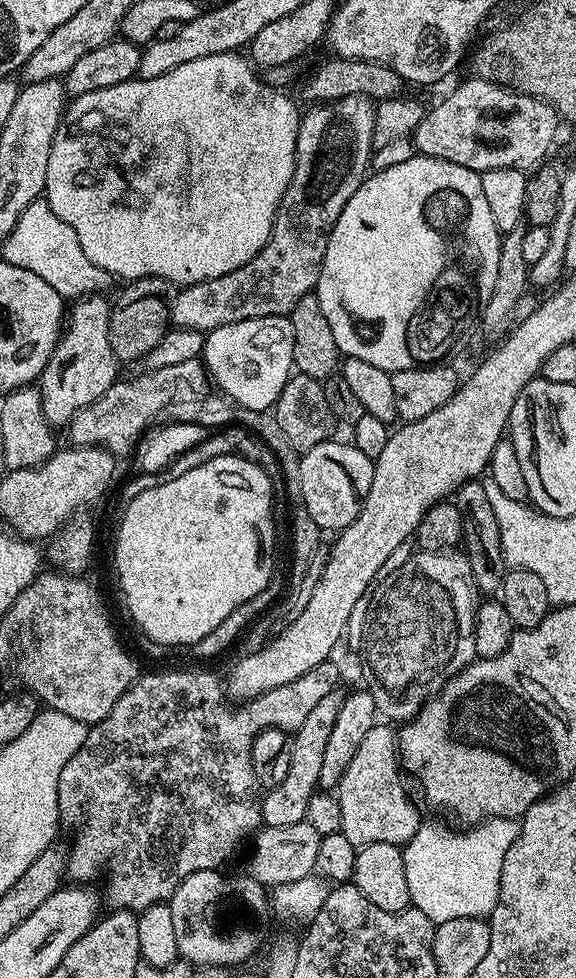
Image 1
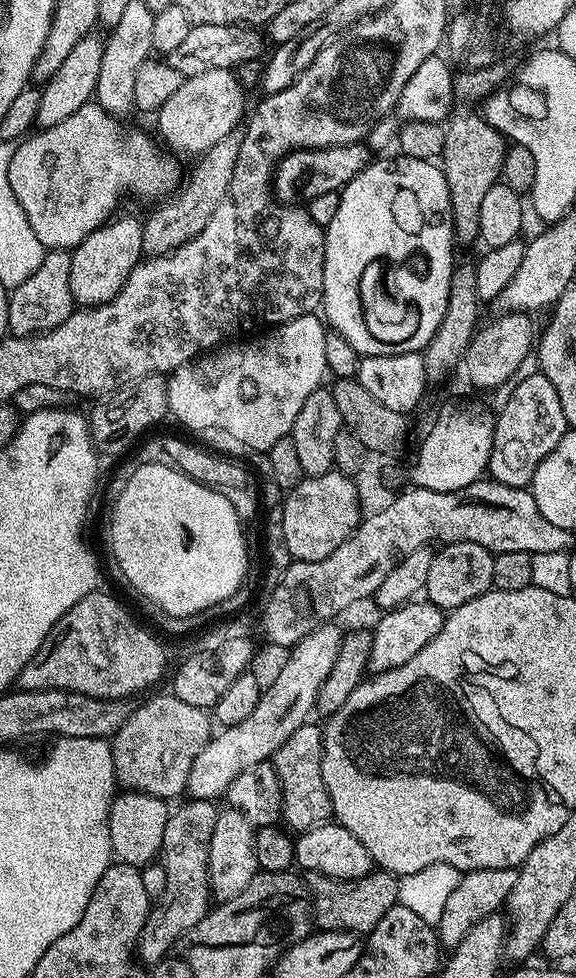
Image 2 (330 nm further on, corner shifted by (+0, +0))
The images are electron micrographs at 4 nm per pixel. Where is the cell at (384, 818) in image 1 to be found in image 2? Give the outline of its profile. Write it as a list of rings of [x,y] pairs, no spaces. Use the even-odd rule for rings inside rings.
[[[309,722],[303,724],[298,730],[294,730],[294,734],[290,734],[286,742],[282,742],[282,746],[270,761],[276,767],[276,773],[280,779],[284,807],[282,820],[293,833],[299,834],[316,828],[332,816],[330,794],[326,790],[326,782],[322,782],[323,749],[324,733],[321,725]]]

